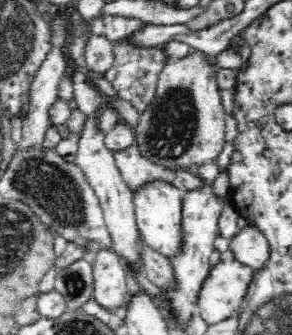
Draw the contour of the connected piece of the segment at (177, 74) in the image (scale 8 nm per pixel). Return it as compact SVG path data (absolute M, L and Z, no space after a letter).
M201 52L190 54L178 61L171 60L164 66L160 74L155 100L148 110L140 113L134 126L135 145L139 154L150 164L162 166L166 170L190 170L192 166L211 163L223 151L226 142L226 127L221 96L216 82L218 67L209 64L205 54Z

